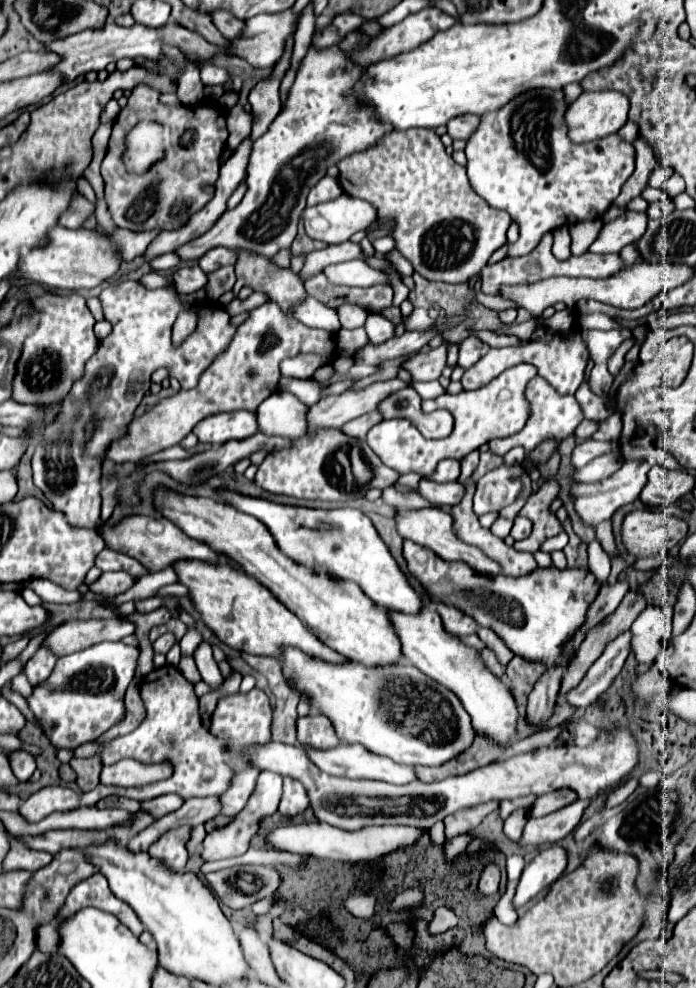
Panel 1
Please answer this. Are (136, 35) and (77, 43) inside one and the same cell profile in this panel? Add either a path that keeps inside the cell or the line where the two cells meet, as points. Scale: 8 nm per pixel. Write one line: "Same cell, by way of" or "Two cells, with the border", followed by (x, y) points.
Same cell, by way of (104, 49)

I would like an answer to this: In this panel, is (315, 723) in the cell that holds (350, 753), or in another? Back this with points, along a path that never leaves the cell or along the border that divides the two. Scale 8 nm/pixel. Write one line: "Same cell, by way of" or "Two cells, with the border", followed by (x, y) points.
Two cells, with the border (302, 746), (308, 745), (313, 746), (315, 749), (327, 750), (331, 747), (338, 746), (338, 744), (341, 743)

